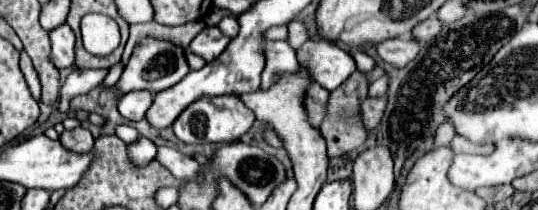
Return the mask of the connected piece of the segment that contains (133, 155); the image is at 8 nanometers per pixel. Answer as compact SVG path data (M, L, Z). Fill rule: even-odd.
M139 138L135 140L133 144L127 144L127 154L129 154L129 160L133 166L147 166L153 158L155 158L155 152L157 152L157 146L149 140L149 138Z

